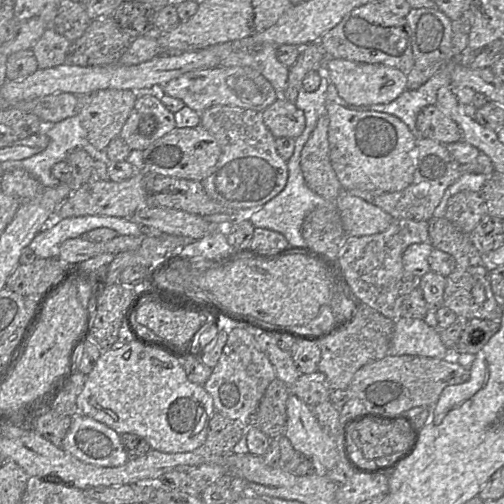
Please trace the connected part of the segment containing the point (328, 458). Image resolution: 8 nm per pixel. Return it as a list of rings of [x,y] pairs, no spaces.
[[[294,394],[287,399],[286,413],[284,435],[294,450],[309,458],[317,471],[331,470],[342,458],[339,437],[326,433],[311,408]]]

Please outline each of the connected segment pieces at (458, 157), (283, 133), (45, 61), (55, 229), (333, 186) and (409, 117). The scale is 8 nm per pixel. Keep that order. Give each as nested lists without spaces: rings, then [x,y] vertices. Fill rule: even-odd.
[[[463,139],[446,146],[452,157],[460,165],[462,173],[485,175],[494,173],[494,165],[491,159],[476,147],[463,141]]]
[[[277,98],[261,112],[264,124],[275,138],[297,138],[305,128],[302,110],[284,98]]]
[[[48,28],[32,48],[39,69],[52,68],[66,63],[72,43],[53,28]]]
[[[78,216],[55,219],[38,233],[29,244],[29,248],[39,259],[58,258],[60,245],[72,238],[80,238],[83,234],[97,228],[110,228],[118,235],[141,236],[139,224],[126,218],[112,216]]]
[[[322,115],[305,143],[300,166],[307,186],[327,201],[335,201],[343,187],[338,181],[329,155],[328,141],[329,119]]]
[[[466,50],[443,65],[429,80],[416,90],[405,90],[399,97],[390,103],[376,105],[351,105],[343,100],[334,84],[327,88],[327,100],[334,102],[346,109],[360,112],[376,111],[393,115],[407,125],[417,139],[423,139],[416,128],[416,117],[424,107],[435,105],[438,90],[451,86],[451,77],[457,65],[469,66],[480,50]]]

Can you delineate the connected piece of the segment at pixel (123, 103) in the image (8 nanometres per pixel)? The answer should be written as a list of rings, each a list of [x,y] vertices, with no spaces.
[[[104,89],[78,96],[81,97],[81,109],[78,116],[87,133],[87,138],[98,151],[105,151],[109,143],[120,135],[139,94],[133,90]]]

